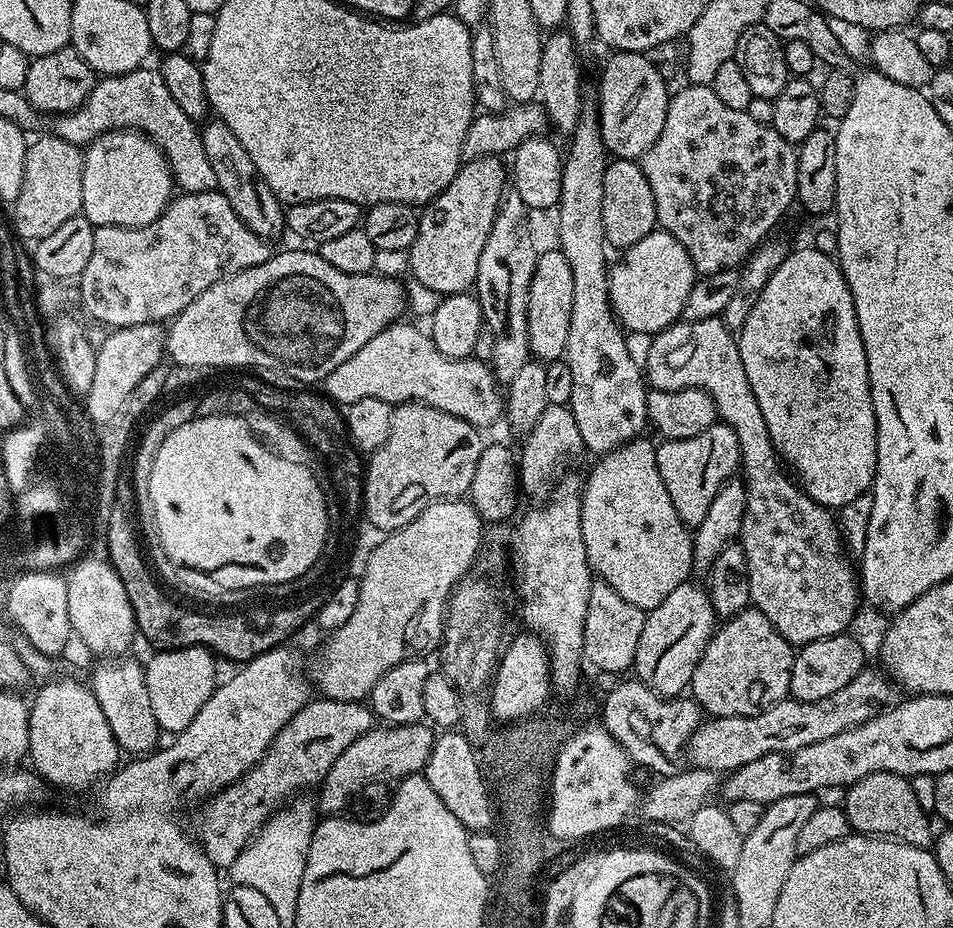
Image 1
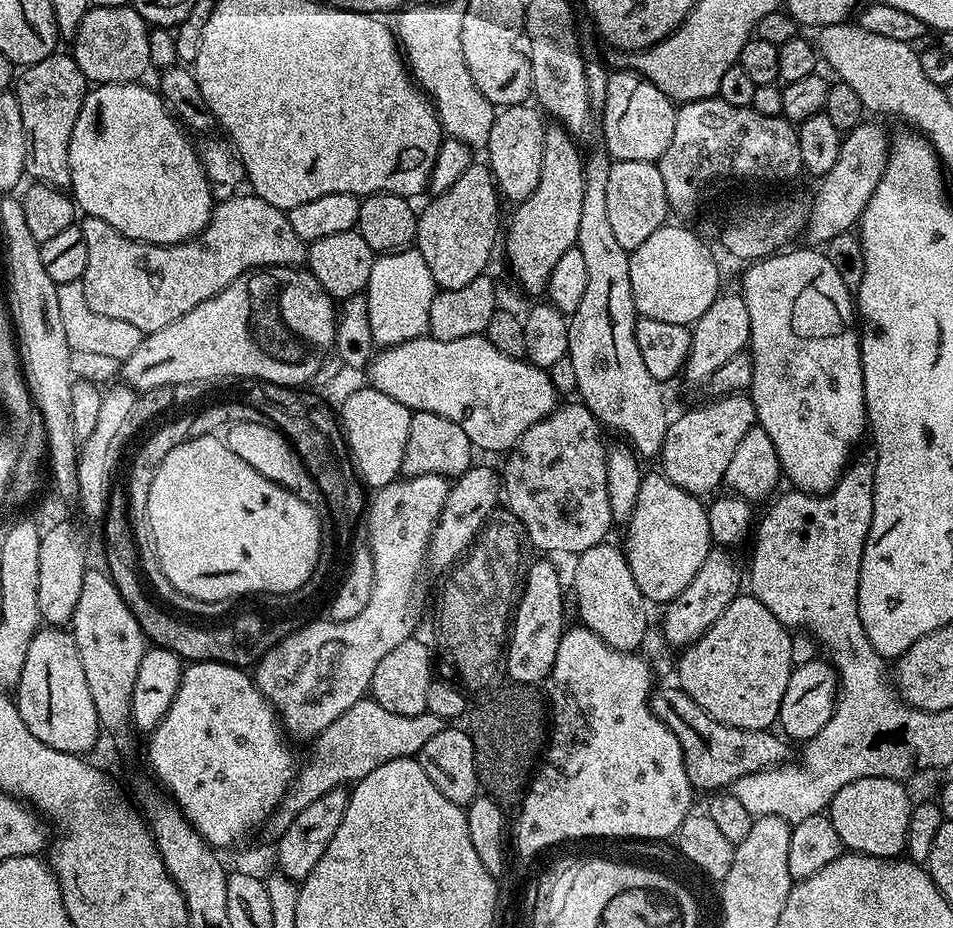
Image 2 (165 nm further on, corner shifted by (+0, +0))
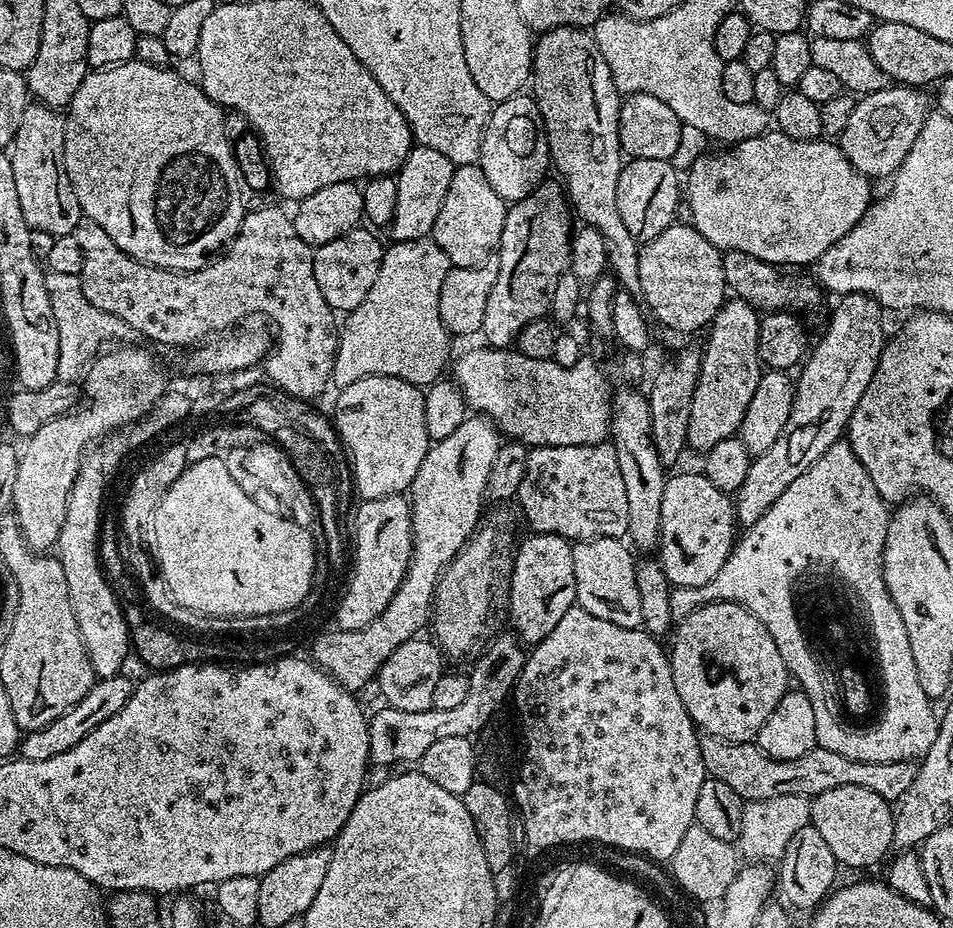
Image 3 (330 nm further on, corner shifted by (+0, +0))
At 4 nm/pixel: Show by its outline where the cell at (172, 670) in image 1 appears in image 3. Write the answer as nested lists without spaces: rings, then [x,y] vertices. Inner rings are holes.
[[[121,674],[97,679],[92,689],[74,707],[66,710],[66,714],[54,718],[54,722],[46,726],[25,731],[18,749],[19,759],[42,762],[42,758],[54,758],[54,754],[62,754],[62,750],[70,750],[70,746],[78,746],[78,742],[82,742],[82,738],[86,738],[90,730],[102,726],[106,718],[118,714],[118,710],[126,706],[134,687],[133,681],[128,681],[126,676]]]

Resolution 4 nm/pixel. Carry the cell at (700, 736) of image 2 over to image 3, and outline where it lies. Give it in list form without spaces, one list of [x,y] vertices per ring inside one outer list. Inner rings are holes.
[[[707,734],[700,736],[700,753],[705,773],[713,780],[726,782],[726,786],[730,786],[730,790],[734,790],[734,794],[738,794],[745,802],[777,798],[778,795],[815,798],[818,794],[826,794],[826,790],[834,790],[834,786],[866,786],[866,790],[874,790],[874,794],[880,794],[884,800],[899,802],[916,774],[911,760],[889,764],[858,762],[819,746],[806,750],[802,758],[775,760],[755,743],[732,744],[728,740]]]

